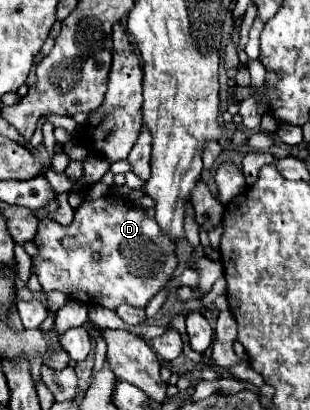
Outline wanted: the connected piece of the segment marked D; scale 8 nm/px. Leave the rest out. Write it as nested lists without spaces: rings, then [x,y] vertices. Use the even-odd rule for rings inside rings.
[[[103,195],[99,199],[85,201],[75,211],[73,223],[67,227],[43,219],[39,223],[35,245],[39,251],[31,257],[33,271],[37,273],[45,293],[57,289],[73,301],[81,301],[85,305],[95,303],[111,311],[121,303],[145,307],[167,285],[177,267],[173,241],[161,233],[155,219],[147,217],[145,209],[121,195]],[[67,235],[75,237],[75,249],[63,247],[63,239]],[[93,253],[99,253],[101,260],[94,261]]]

